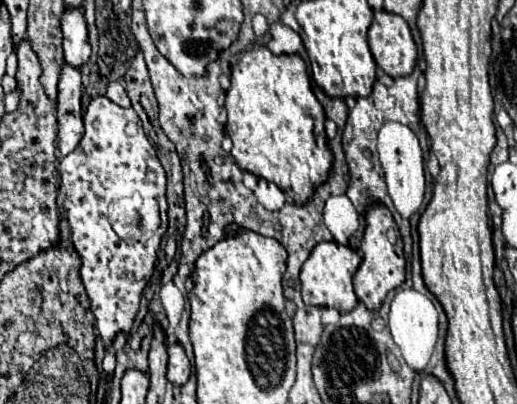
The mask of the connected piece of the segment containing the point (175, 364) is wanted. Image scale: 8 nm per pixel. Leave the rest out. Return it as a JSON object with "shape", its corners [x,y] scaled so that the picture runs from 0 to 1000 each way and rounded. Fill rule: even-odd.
{"shape":[[[342,849],[342,854],[327,854],[323,859],[327,874],[327,903],[323,903],[323,938],[335,958],[350,958],[366,943],[369,928],[369,899],[358,879],[358,864]]]}

